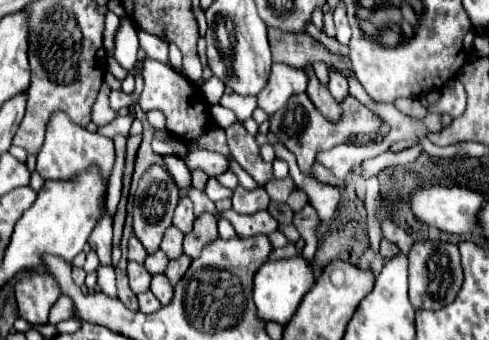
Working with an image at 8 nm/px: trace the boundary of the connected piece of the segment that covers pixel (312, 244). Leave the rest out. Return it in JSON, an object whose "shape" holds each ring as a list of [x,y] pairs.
{"shape":[[[310,203],[304,205],[304,209],[294,215],[294,225],[296,225],[300,237],[302,237],[304,243],[306,243],[306,245],[304,245],[304,251],[302,251],[302,255],[304,255],[306,259],[314,259],[316,245],[318,245],[318,227],[320,227],[320,223],[322,223],[322,221],[320,221],[316,209],[314,209]]]}

